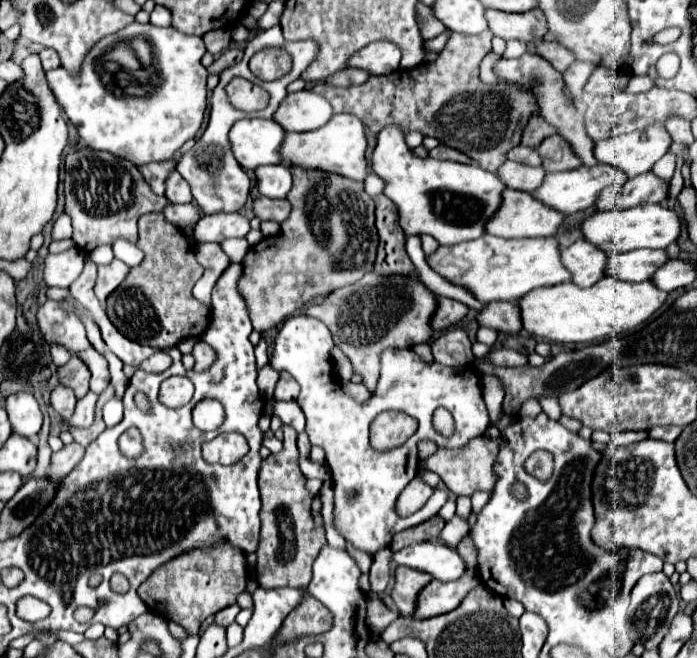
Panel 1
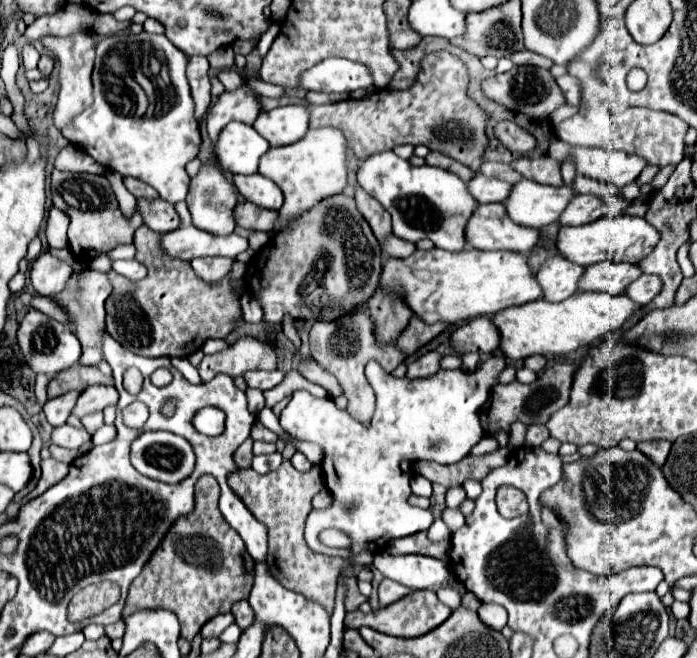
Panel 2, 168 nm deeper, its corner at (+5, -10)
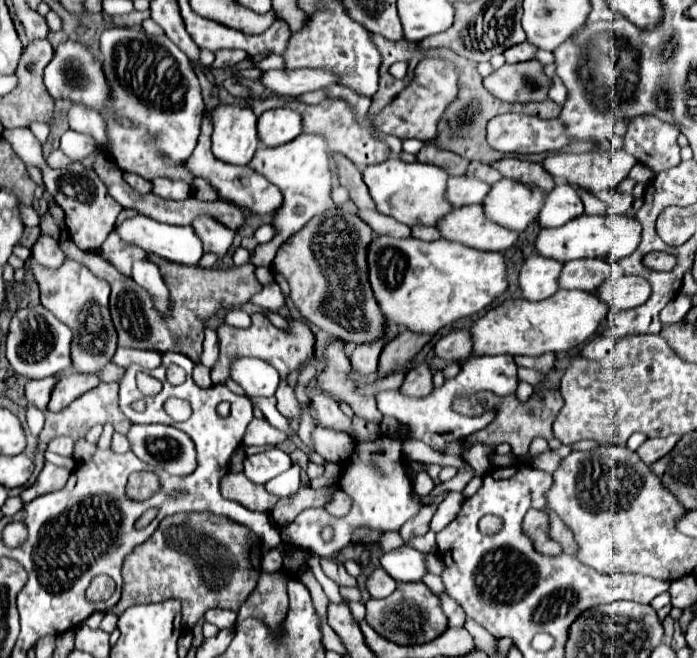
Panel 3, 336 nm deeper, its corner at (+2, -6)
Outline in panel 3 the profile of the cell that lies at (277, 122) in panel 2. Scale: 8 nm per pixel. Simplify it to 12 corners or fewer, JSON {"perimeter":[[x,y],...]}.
{"perimeter":[[290,108],[266,110],[258,138],[274,148],[302,132],[302,118]]}

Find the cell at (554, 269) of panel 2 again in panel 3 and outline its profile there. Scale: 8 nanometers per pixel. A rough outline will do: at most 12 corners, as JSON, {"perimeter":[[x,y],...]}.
{"perimeter":[[530,256],[518,274],[522,298],[558,290],[558,260]]}

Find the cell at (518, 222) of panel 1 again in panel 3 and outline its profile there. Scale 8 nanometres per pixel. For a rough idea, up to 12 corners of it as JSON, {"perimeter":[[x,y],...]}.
{"perimeter":[[480,204],[438,220],[440,236],[486,252],[514,246],[518,232],[490,222]]}

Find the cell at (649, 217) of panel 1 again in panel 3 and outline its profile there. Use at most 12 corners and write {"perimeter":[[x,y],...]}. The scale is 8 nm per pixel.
{"perimeter":[[582,214],[542,228],[538,256],[618,260],[636,250],[642,226],[624,216]]}

